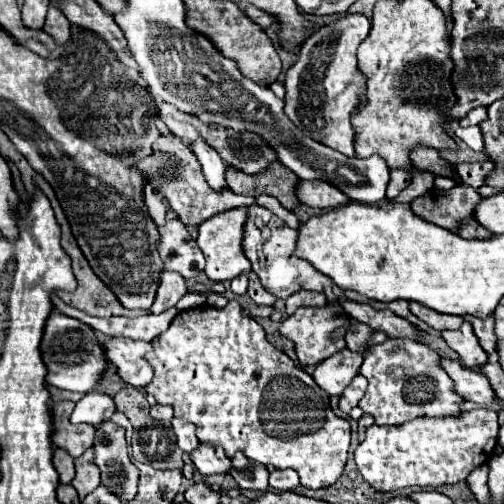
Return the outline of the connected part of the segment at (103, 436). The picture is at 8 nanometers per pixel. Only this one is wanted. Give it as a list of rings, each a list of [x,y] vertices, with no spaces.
[[[114,422],[96,426],[94,462],[102,472],[102,484],[114,490],[122,500],[134,498],[138,486],[138,468],[128,458],[124,428]]]

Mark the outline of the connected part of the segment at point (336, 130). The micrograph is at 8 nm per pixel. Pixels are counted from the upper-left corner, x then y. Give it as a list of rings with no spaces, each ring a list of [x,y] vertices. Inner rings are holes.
[[[344,16],[334,24],[316,30],[300,48],[298,62],[286,72],[286,116],[310,138],[326,144],[344,156],[354,156],[352,112],[364,100],[364,78],[358,70],[356,50],[370,32],[370,22],[360,16]]]

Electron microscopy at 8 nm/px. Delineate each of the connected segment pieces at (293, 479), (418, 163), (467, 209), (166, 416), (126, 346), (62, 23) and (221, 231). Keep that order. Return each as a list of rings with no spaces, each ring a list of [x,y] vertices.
[[[274,470],[270,474],[270,488],[276,492],[294,490],[298,484],[298,474],[294,470]]]
[[[424,146],[412,148],[410,162],[416,170],[422,170],[422,172],[426,170],[426,172],[432,172],[434,176],[452,176],[454,174],[448,162],[442,160],[434,148],[424,148]]]
[[[458,184],[448,192],[432,188],[430,192],[418,196],[410,202],[410,210],[422,220],[432,222],[440,228],[456,232],[464,218],[472,218],[474,206],[480,200],[478,192],[470,186]]]
[[[154,404],[154,406],[150,408],[150,416],[152,416],[154,420],[160,420],[160,422],[170,422],[170,420],[172,420],[172,410],[170,410],[170,406]]]
[[[106,336],[100,346],[104,350],[108,366],[112,366],[124,382],[134,388],[144,388],[150,384],[154,370],[144,358],[152,350],[150,342]]]
[[[50,6],[48,16],[46,16],[46,24],[44,24],[44,32],[50,34],[58,46],[64,46],[70,40],[70,22],[66,20],[66,16],[56,8]]]
[[[234,208],[234,210],[222,212],[222,214],[216,214],[200,224],[200,234],[198,234],[196,242],[206,256],[204,272],[212,282],[232,280],[238,274],[250,272],[250,262],[246,262],[246,256],[242,256],[242,222],[246,222],[246,210]]]

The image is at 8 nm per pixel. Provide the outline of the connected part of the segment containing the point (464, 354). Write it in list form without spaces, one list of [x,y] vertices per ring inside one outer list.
[[[464,322],[458,330],[444,330],[442,338],[460,356],[460,360],[466,368],[480,368],[482,364],[486,364],[488,356],[482,350],[482,346],[478,344],[478,338],[476,338],[470,322]]]

